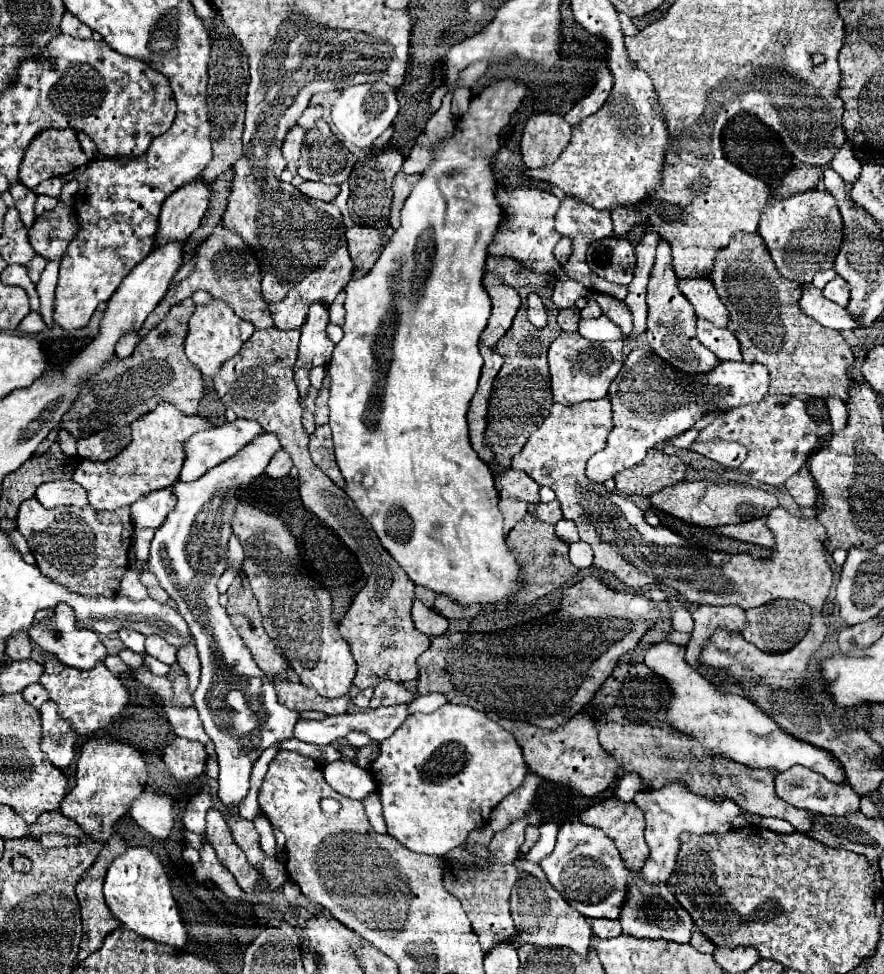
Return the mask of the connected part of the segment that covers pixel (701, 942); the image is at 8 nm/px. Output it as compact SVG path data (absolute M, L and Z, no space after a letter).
M699 931L693 932L691 944L695 945L698 951L706 954L713 954L715 950L715 945Z

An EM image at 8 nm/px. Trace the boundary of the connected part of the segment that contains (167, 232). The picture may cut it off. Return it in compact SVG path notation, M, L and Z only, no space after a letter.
M201 180L173 192L161 208L155 248L165 246L167 242L185 242L199 228L209 204L209 194L209 186Z

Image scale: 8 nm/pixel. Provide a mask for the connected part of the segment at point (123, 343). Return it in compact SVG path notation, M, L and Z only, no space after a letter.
M135 332L123 336L123 340L119 340L119 344L115 346L115 358L121 360L121 358L131 356L131 352L133 352L135 346L137 346L137 342L139 342L139 340L135 340Z

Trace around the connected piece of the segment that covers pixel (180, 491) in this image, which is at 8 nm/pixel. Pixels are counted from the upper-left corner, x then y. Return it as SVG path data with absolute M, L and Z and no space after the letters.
M273 434L257 436L247 448L231 460L211 468L199 480L177 480L171 488L177 496L175 508L167 520L155 530L145 564L131 562L135 572L151 572L159 584L177 602L177 610L185 618L201 660L201 678L195 690L195 708L205 732L215 744L219 760L219 802L225 808L235 808L249 792L249 778L255 760L261 752L283 738L293 736L293 726L299 712L293 712L277 702L271 678L255 664L249 648L237 636L227 612L219 606L217 580L227 568L227 542L233 534L231 520L241 492L253 478L261 476L275 452L281 450Z

